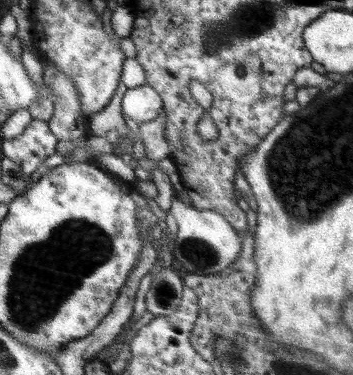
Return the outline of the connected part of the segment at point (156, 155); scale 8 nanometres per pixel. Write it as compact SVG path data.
M161 109L161 114L157 118L140 125L140 136L145 146L145 159L153 163L159 163L170 157L171 151L164 138L165 123L167 123L165 109Z

